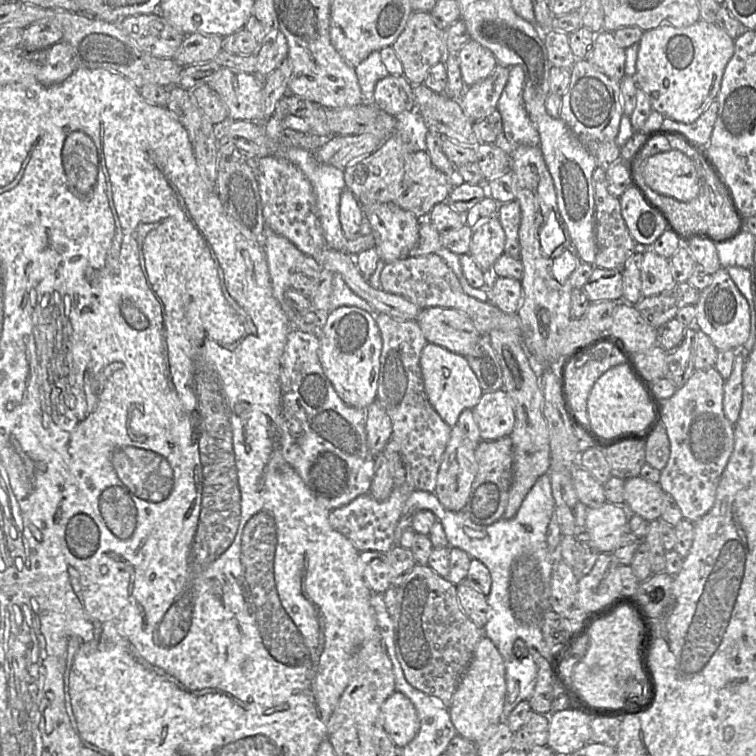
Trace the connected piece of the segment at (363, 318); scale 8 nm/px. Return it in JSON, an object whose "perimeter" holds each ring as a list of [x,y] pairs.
{"perimeter":[[[341,306],[328,314],[319,340],[319,359],[335,391],[346,404],[366,410],[377,400],[382,338],[376,319],[358,307]]]}

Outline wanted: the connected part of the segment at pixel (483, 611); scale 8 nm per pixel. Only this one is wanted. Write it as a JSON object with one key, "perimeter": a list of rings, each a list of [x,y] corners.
{"perimeter":[[[467,578],[456,585],[459,604],[479,628],[483,628],[489,618],[487,596],[481,593]]]}

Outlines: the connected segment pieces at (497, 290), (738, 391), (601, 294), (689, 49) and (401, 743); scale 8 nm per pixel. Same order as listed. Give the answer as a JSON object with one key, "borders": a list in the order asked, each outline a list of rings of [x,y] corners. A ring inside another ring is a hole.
{"borders":[[[[487,275],[487,287],[484,289],[490,292],[490,302],[500,310],[508,314],[517,313],[523,298],[521,281],[514,278],[495,277],[491,282],[491,278]]],[[[738,352],[730,377],[725,380],[723,409],[728,420],[735,425],[739,419],[743,401],[743,370],[746,354]]],[[[594,267],[594,270],[582,287],[591,303],[600,301],[622,301],[622,274],[618,270]]],[[[702,19],[684,28],[661,26],[643,31],[638,43],[634,81],[648,97],[652,109],[677,122],[692,123],[714,101],[720,91],[725,68],[734,54],[734,40],[715,23]]],[[[395,691],[381,706],[380,717],[388,737],[398,748],[403,748],[417,735],[420,721],[412,702]]]]}

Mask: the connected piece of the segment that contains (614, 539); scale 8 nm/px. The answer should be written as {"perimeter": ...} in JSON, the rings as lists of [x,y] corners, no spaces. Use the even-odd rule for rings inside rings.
{"perimeter":[[[606,502],[599,508],[588,508],[584,530],[600,553],[612,553],[629,531],[630,512],[625,505]]]}

